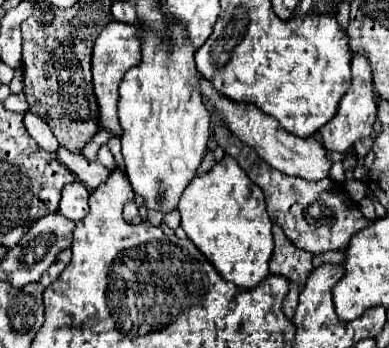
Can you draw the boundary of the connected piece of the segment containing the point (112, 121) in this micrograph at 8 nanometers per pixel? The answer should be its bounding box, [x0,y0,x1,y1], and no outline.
[93,22,141,138]

